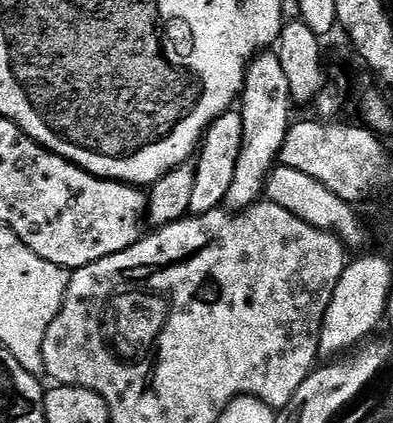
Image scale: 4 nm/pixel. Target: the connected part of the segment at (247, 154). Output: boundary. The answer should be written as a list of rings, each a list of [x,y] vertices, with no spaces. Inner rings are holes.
[[[276,52],[258,53],[249,62],[249,72],[245,75],[245,88],[242,89],[239,98],[243,143],[239,151],[239,163],[235,163],[235,179],[231,179],[231,187],[227,187],[224,200],[224,204],[230,210],[250,209],[262,200],[265,181],[269,178],[271,170],[278,164],[283,139],[287,139],[287,131],[291,124],[289,112],[294,112],[294,109],[291,87],[287,87],[287,75]]]

